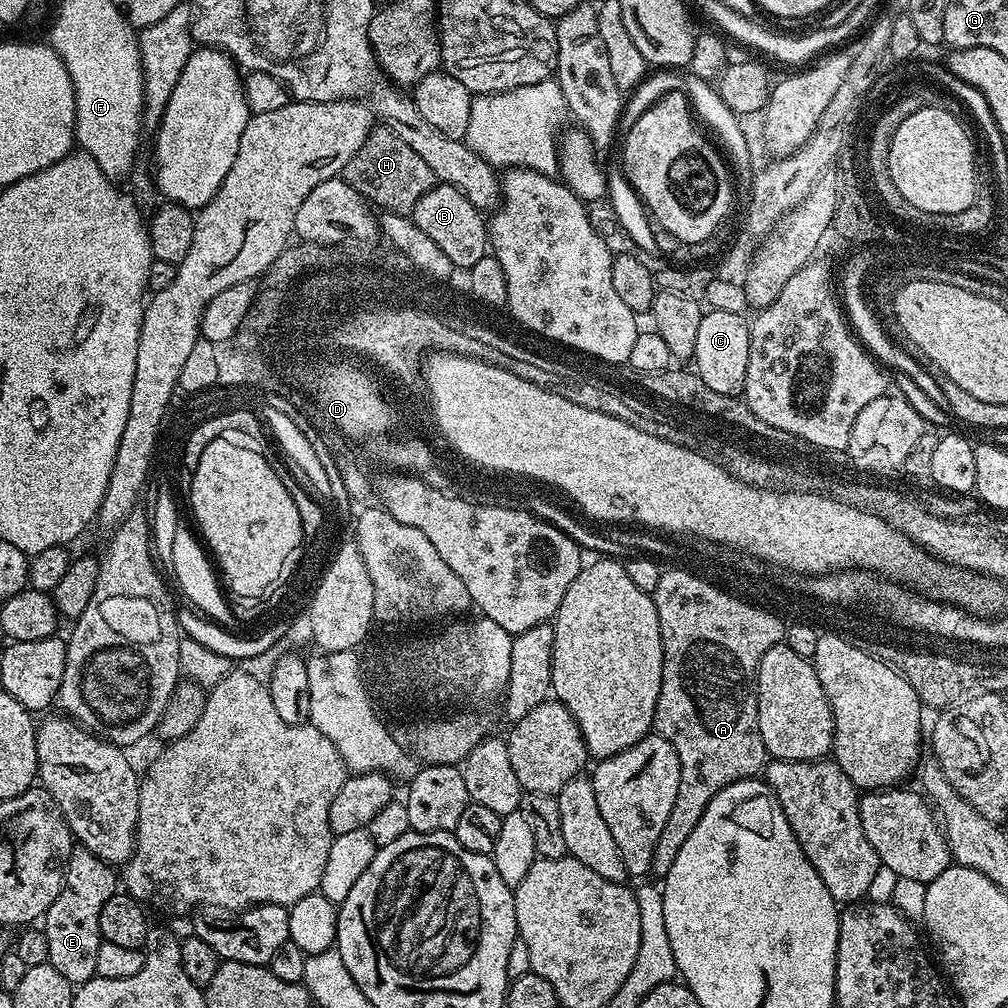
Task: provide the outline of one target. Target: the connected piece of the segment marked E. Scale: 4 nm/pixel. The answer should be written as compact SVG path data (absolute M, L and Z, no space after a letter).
M77 843L64 870L64 885L58 898L49 906L42 917L42 930L46 934L46 946L50 946L48 963L74 986L79 986L96 976L100 927L98 918L102 906L118 892L118 876L113 865L91 853L86 846Z

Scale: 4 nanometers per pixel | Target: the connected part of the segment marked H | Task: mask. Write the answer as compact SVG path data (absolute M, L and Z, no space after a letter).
M383 126L373 127L371 134L362 142L358 154L346 162L343 180L357 191L369 205L385 212L411 213L413 206L438 183L426 162L398 134Z

